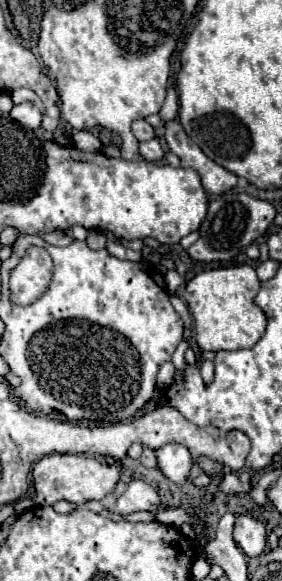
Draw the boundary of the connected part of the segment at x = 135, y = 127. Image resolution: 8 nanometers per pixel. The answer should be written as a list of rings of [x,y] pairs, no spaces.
[[[136,120],[134,124],[132,124],[132,132],[134,132],[134,136],[142,142],[142,140],[152,140],[152,138],[156,138],[156,132],[154,132],[154,128],[146,122],[146,120]]]

